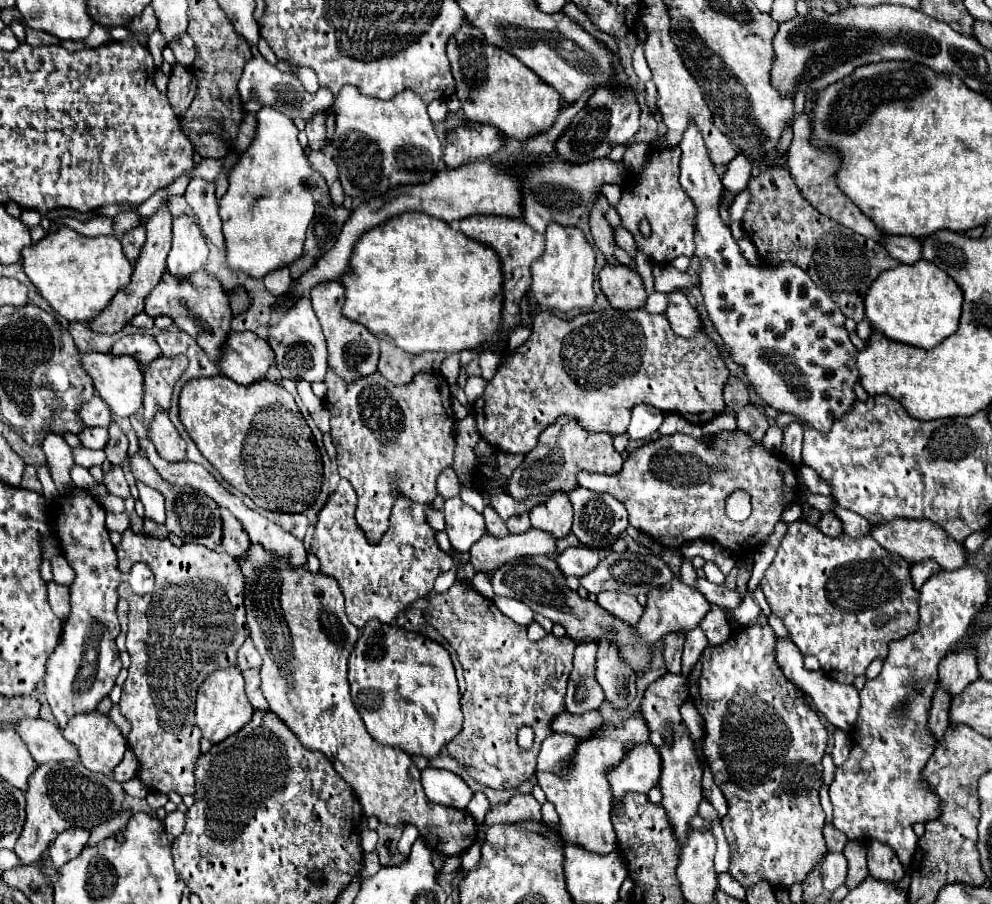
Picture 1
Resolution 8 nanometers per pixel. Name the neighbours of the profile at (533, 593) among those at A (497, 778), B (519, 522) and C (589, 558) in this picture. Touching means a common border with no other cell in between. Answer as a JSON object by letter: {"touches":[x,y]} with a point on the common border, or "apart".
{"A":{"touches":[571,639]},"B":"apart","C":{"touches":[558,568]}}

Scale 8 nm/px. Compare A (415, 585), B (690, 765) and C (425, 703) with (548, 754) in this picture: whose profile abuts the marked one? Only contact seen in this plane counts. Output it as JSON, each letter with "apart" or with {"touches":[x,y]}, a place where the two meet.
{"A":"apart","B":"apart","C":"apart"}

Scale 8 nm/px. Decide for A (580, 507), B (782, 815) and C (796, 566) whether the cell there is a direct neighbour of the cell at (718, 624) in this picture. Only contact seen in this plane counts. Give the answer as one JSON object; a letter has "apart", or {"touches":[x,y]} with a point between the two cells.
{"A":"apart","B":{"touches":[722,642]},"C":"apart"}

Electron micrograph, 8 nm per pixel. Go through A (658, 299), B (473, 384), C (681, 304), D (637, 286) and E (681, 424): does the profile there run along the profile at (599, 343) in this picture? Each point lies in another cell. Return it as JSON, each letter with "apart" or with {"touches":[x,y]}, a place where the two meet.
{"A":{"touches":[652,313]},"B":{"touches":[482,393]},"C":{"touches":[677,333]},"D":{"touches":[626,309]},"E":{"touches":[686,418]}}

